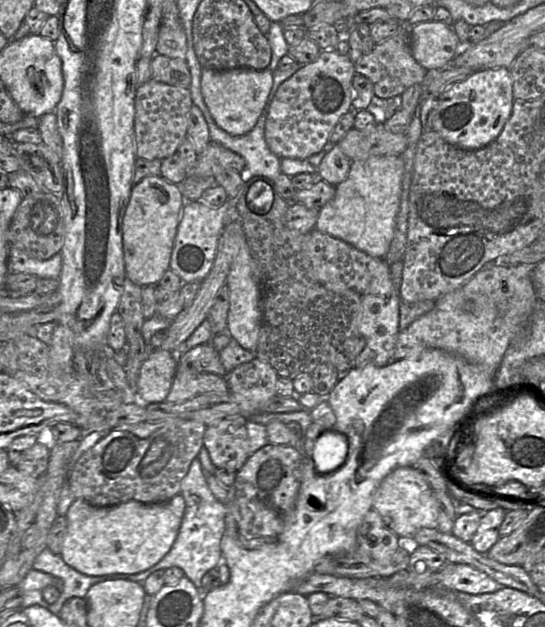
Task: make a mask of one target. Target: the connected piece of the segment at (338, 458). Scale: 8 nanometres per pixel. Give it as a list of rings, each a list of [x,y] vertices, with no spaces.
[[[326,430],[314,445],[313,460],[320,473],[328,473],[344,464],[347,453],[346,437],[335,430]]]

